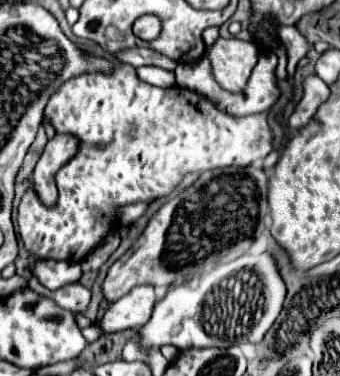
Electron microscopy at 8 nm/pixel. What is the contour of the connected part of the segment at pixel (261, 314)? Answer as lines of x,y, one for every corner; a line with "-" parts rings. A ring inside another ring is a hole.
271,253
261,255
243,255
235,261
217,265
213,271
199,275
197,287
191,285
191,279
183,281
181,285
171,285
161,301
155,303
153,315
149,323
141,329
141,345
143,347
163,347
175,345
177,349
205,349
205,347
231,347
233,343
243,341
261,341
269,327
275,323
279,315
279,307
283,307
285,299
285,283
279,275
279,267

